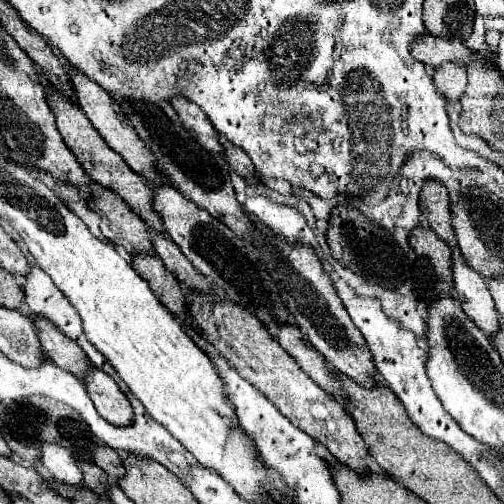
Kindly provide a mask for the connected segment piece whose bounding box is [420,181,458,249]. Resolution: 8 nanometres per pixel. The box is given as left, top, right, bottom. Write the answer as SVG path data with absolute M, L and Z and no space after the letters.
M428 181L420 193L420 209L430 225L430 229L450 245L450 249L458 249L454 227L452 227L452 213L450 213L450 199L444 185L438 181Z

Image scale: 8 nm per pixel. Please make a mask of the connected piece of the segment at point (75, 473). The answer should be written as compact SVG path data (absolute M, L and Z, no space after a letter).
M42 445L42 465L50 471L50 475L72 489L82 489L84 487L84 477L82 471L78 469L72 453L60 445Z

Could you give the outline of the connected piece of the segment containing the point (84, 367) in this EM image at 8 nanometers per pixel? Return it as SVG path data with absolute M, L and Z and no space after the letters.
M36 317L34 323L38 327L38 337L48 359L54 361L60 369L66 369L68 373L84 381L86 373L92 369L92 363L80 349L80 345L76 345L68 337L62 337L62 333L58 333L58 329L54 329L54 325L50 325L50 321L46 321L44 317Z

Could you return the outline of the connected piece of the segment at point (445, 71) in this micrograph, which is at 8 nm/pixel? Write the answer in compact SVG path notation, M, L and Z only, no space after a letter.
M442 65L434 73L436 89L450 101L460 101L466 89L466 69L460 65Z

